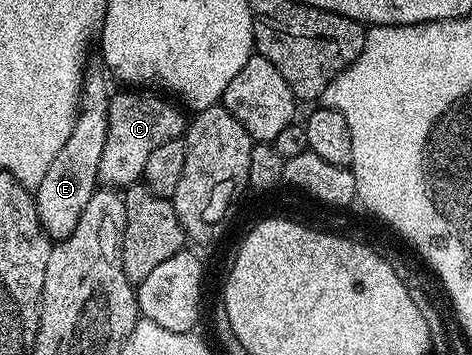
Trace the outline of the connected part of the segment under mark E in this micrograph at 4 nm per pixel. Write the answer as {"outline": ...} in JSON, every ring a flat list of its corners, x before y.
{"outline":[[88,72,84,76,83,92,79,94,79,114,75,116,73,131,69,131,69,139,65,139,65,147,57,151,53,163,49,163,49,171,45,171,41,183,33,190,37,215,52,242,64,241,66,237,73,235,81,219,81,211,85,211,85,206,89,204,89,199,100,184,99,168,101,151,105,151,109,100,108,78,100,73]]}

